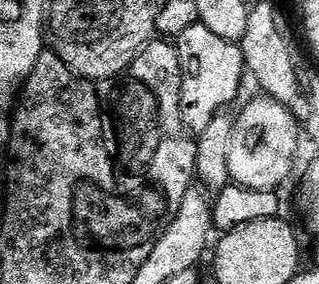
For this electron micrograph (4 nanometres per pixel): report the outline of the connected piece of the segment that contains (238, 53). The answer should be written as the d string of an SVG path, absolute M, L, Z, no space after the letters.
M201 23L188 27L176 38L176 48L182 68L182 90L180 91L180 115L191 134L197 135L207 129L216 115L229 110L230 104L242 89L242 77L247 76L244 55L239 42L220 39Z

